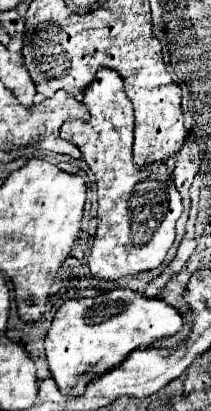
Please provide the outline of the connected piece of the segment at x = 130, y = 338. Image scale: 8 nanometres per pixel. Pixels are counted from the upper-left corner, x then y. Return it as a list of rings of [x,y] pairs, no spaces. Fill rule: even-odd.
[[[130,289],[104,291],[94,299],[70,299],[56,311],[52,327],[44,341],[50,375],[64,395],[82,395],[86,391],[88,381],[100,377],[100,373],[106,373],[118,367],[124,361],[124,357],[128,357],[134,349],[150,347],[156,339],[178,333],[182,323],[184,323],[182,315],[162,299],[152,299],[152,297],[134,293]]]

